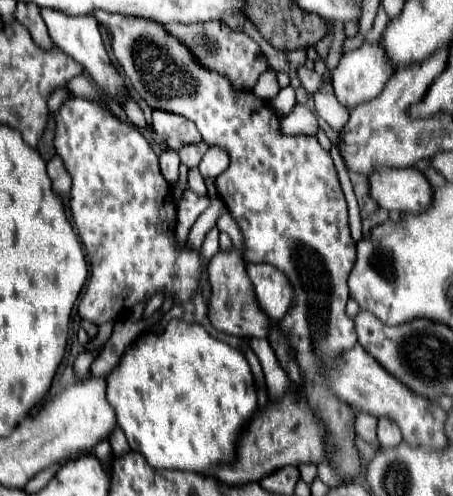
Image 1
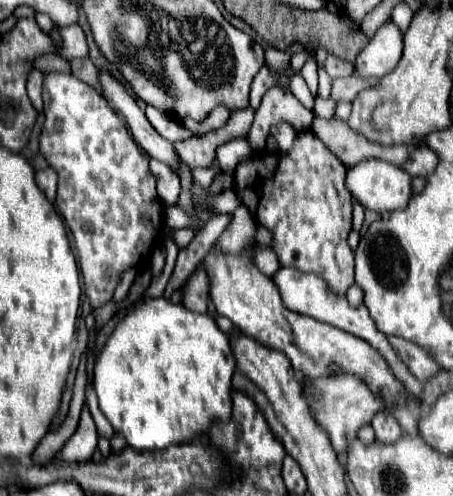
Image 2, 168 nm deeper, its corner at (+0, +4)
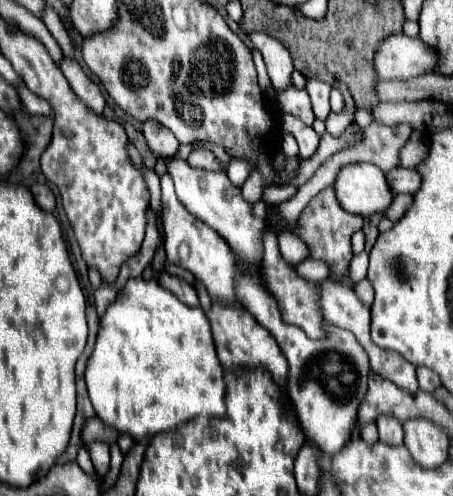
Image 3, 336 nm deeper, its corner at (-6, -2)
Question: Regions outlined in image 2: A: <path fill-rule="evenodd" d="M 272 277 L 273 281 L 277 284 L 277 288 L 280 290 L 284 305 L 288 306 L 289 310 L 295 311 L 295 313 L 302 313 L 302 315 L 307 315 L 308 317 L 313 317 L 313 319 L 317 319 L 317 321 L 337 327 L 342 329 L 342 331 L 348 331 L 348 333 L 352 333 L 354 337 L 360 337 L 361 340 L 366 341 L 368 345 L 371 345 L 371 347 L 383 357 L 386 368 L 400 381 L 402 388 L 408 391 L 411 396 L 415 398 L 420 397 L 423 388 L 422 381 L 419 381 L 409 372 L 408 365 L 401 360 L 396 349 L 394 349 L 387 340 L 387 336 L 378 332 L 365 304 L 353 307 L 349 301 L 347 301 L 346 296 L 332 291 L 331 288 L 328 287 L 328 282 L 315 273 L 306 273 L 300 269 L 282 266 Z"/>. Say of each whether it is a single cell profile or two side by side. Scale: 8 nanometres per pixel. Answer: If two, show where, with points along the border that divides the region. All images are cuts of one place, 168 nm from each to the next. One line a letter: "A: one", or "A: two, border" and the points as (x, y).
A: one

